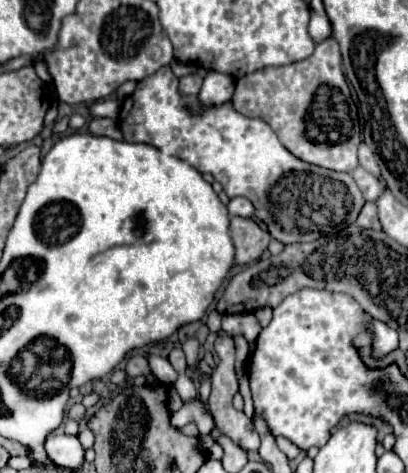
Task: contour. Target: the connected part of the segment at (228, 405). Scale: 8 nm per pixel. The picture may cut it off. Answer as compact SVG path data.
M219 334L219 338L215 340L215 352L219 356L219 364L213 368L211 372L211 396L209 396L209 412L215 418L217 428L229 436L235 444L239 444L241 448L255 452L259 448L259 434L255 432L251 418L245 416L245 412L239 412L233 408L233 396L239 392L237 386L237 376L235 376L235 346L233 346L233 338L227 334Z

